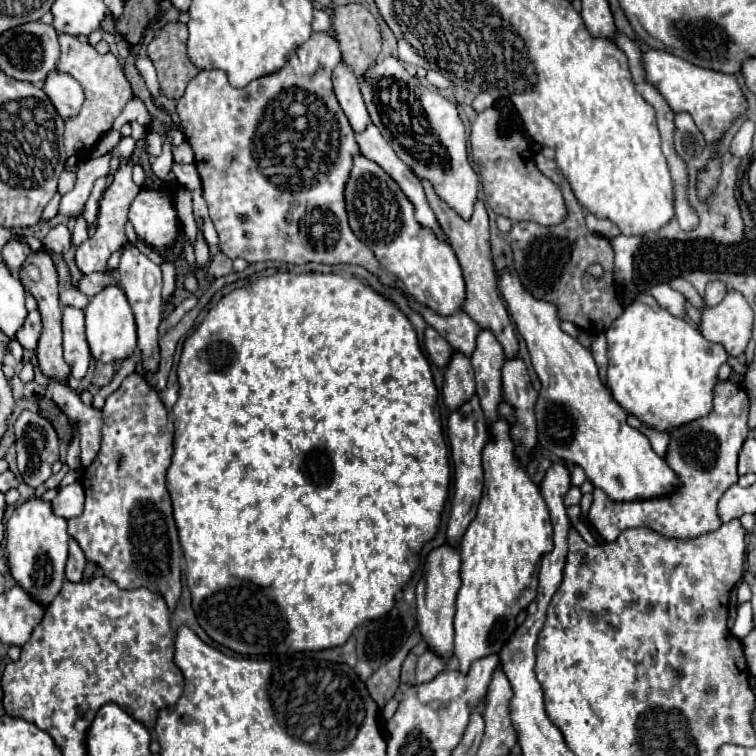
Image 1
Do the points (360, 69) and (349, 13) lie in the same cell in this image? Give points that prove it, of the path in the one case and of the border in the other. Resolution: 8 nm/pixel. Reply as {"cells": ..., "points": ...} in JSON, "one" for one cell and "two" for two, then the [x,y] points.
{"cells":"one","points":[[365,52]]}

